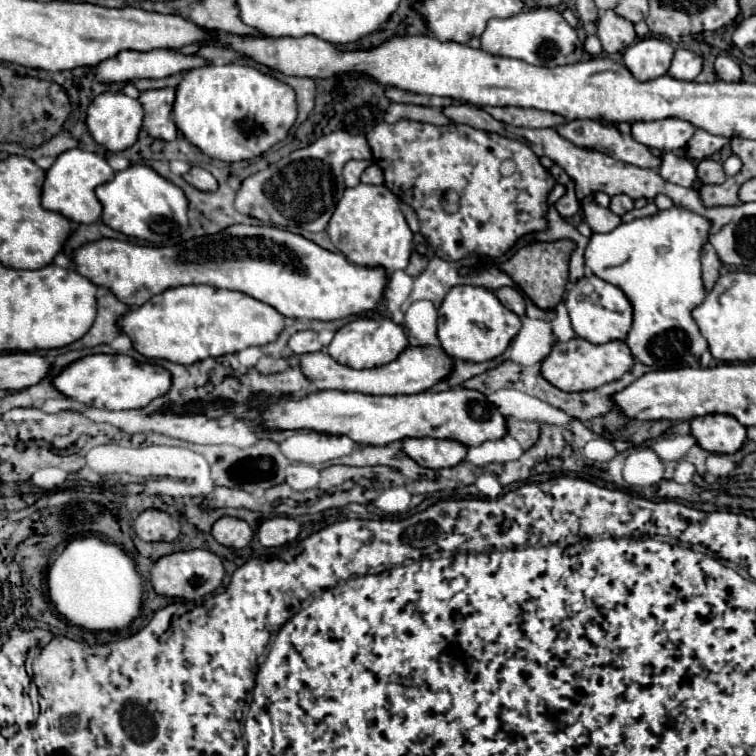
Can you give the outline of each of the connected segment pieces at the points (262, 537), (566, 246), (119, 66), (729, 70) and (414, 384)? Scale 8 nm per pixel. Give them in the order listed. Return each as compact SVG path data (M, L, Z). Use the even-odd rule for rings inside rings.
M275 517L261 523L257 537L263 547L283 547L295 541L299 535L299 523L289 517Z
M571 239L553 241L553 243L531 243L525 249L519 249L501 269L515 281L515 285L541 309L555 309L555 305L563 299L567 277L569 277L569 257L575 249Z
M153 49L153 51L121 51L119 55L101 61L95 67L101 83L135 81L135 79L165 79L169 75L203 67L205 57L183 55L177 49Z
M717 57L715 71L721 81L741 81L741 77L743 77L739 63L735 63L731 57Z
M409 347L395 361L371 367L371 369L351 369L347 365L337 363L327 349L317 353L307 353L299 357L301 369L309 381L315 383L317 389L339 389L339 391L357 391L365 395L415 395L431 389L439 381L445 381L447 375L453 373L453 357L449 357L441 347Z

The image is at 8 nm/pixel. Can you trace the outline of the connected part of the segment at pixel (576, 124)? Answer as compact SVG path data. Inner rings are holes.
M577 119L563 123L559 127L559 135L573 141L579 147L601 151L605 155L611 155L619 161L647 167L647 169L659 169L661 157L653 155L649 147L637 143L631 135L623 135L615 125L605 125L603 121L593 119Z

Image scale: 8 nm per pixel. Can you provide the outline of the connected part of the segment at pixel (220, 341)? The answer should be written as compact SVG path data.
M189 285L167 289L151 297L145 305L129 309L117 319L117 327L133 341L133 349L141 355L193 365L205 357L221 357L253 345L271 343L281 333L283 321L273 307L239 291Z

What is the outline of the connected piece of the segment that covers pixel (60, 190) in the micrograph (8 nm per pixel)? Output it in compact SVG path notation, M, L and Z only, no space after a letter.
M69 149L61 153L47 171L43 185L43 207L69 217L73 223L95 223L103 213L103 205L99 203L95 189L111 181L113 177L115 169L111 169L109 163L97 153L83 149Z

